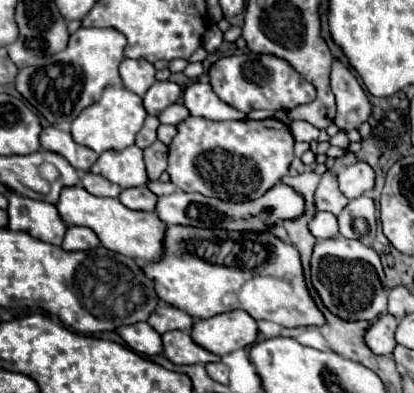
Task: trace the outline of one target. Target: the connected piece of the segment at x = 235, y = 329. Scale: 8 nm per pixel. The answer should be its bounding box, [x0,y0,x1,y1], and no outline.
[190,311,256,357]

